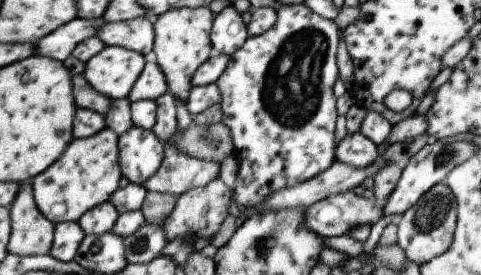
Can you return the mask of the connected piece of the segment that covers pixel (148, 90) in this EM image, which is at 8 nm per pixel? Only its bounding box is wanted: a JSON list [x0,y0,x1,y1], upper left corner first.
[127,62,167,103]

